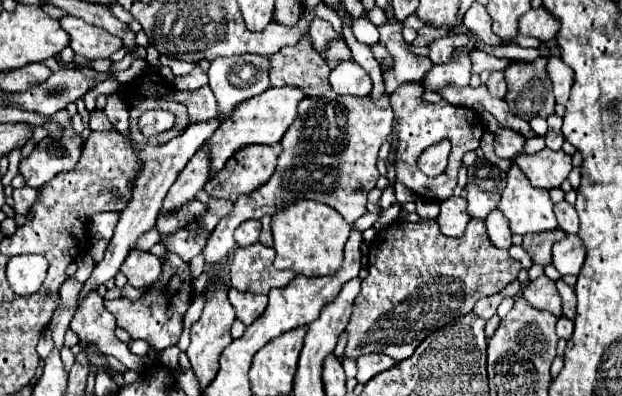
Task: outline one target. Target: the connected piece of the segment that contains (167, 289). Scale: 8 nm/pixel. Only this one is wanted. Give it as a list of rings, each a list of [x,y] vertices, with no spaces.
[[[168,253],[162,259],[162,277],[148,289],[148,293],[144,293],[138,301],[130,301],[126,297],[106,301],[106,309],[116,317],[118,327],[128,331],[132,339],[144,339],[154,349],[162,351],[170,345],[176,345],[182,335],[182,317],[194,301],[192,281],[194,277],[190,273],[190,265],[182,261],[178,255]]]

